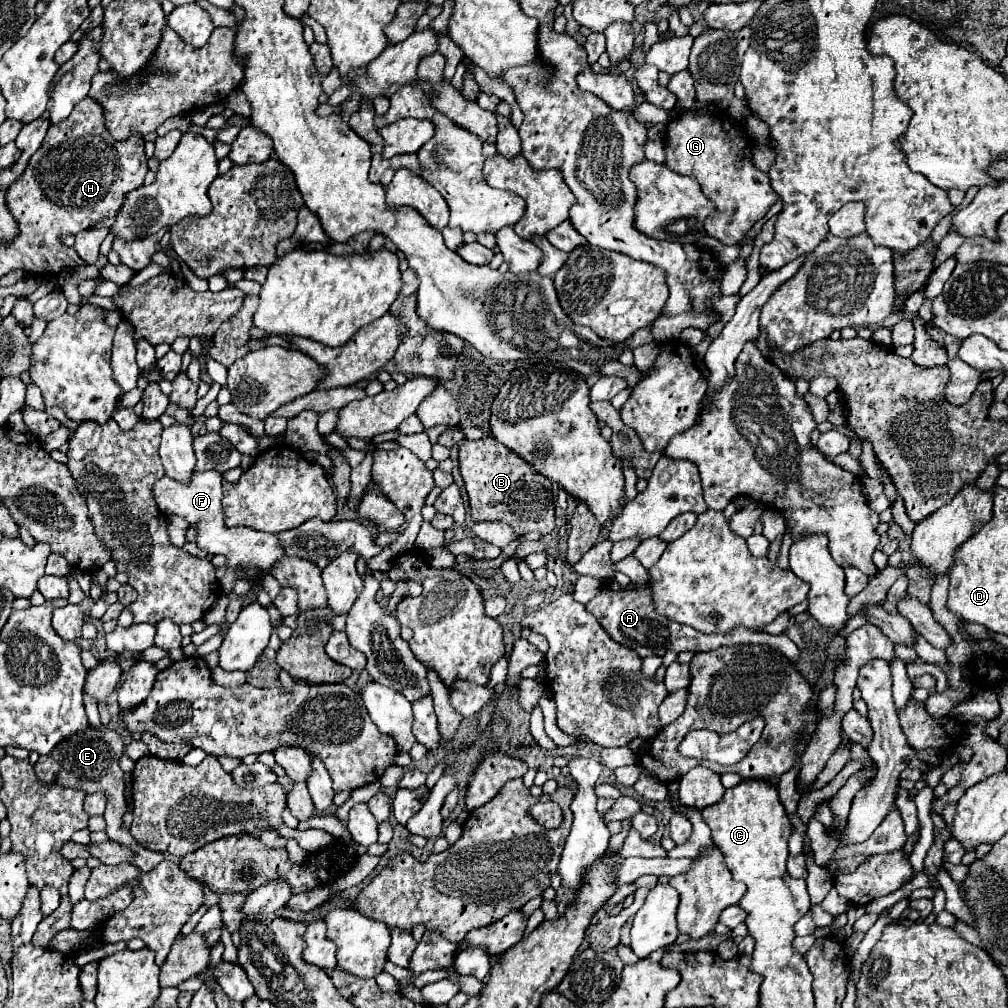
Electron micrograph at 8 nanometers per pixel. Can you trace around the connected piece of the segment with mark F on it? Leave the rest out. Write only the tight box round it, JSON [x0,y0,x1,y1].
[154,472,284,592]

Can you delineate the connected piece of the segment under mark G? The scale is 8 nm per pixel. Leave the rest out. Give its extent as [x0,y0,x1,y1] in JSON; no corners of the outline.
[666,114,778,244]

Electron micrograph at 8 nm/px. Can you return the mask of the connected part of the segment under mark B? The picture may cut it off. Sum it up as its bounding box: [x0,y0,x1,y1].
[458,436,554,536]

